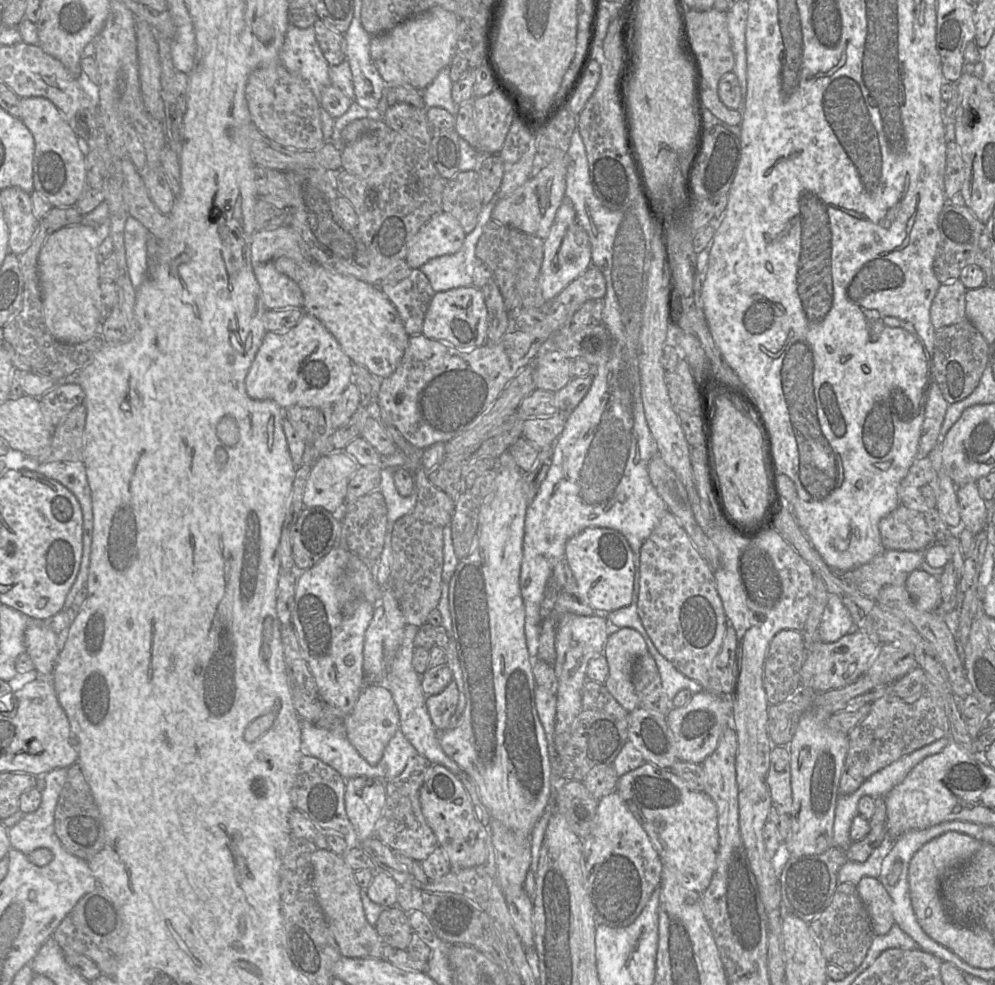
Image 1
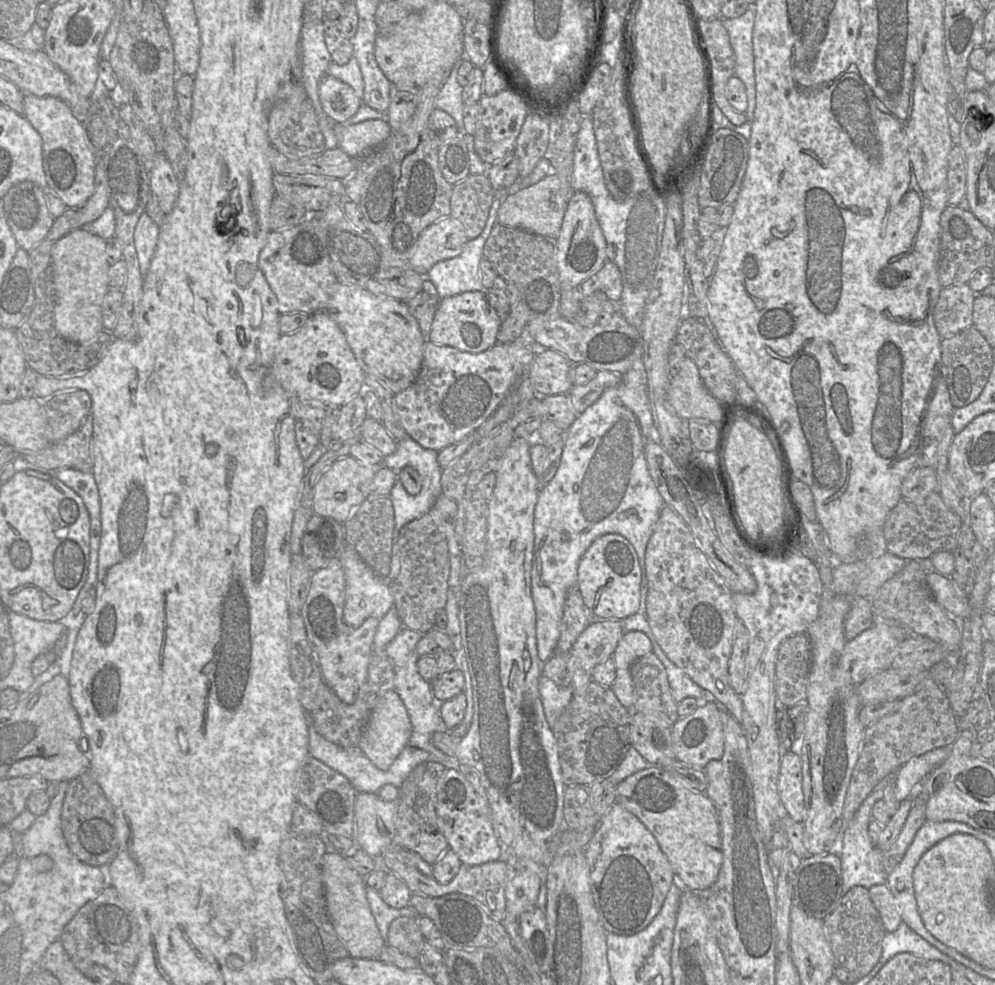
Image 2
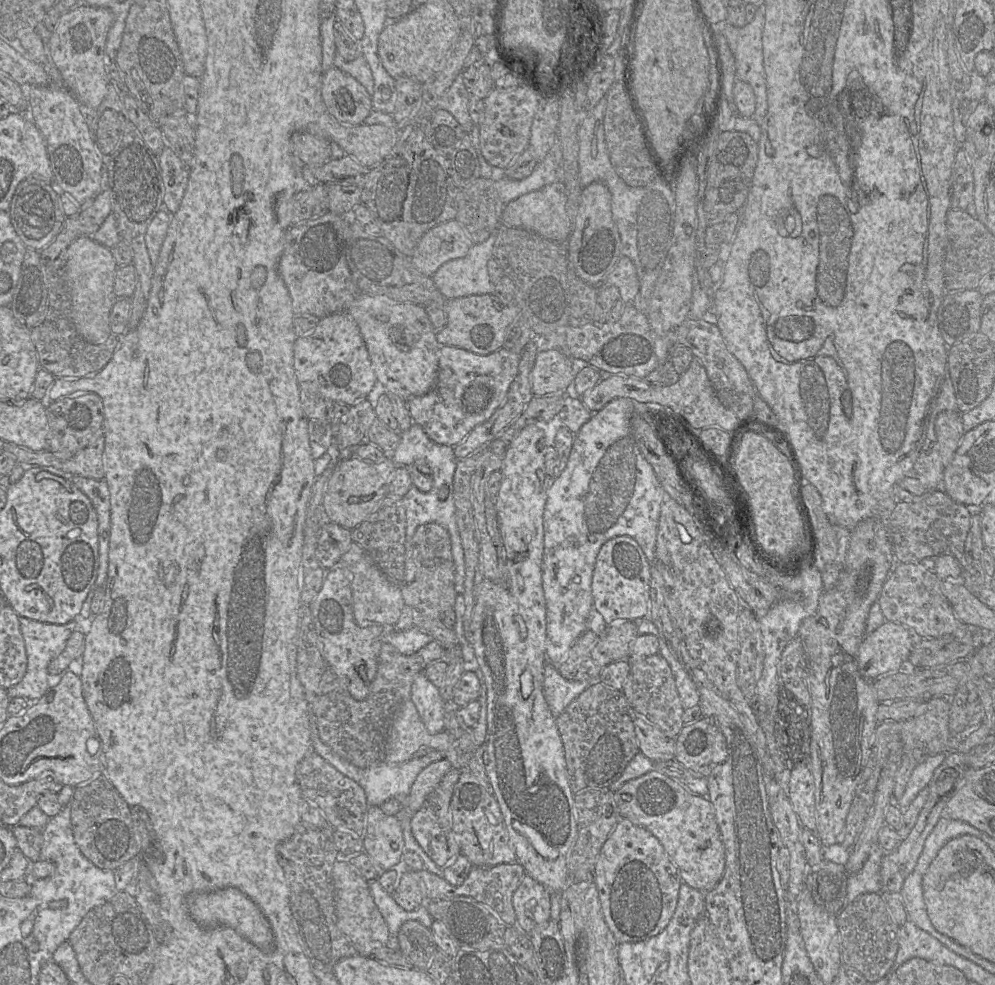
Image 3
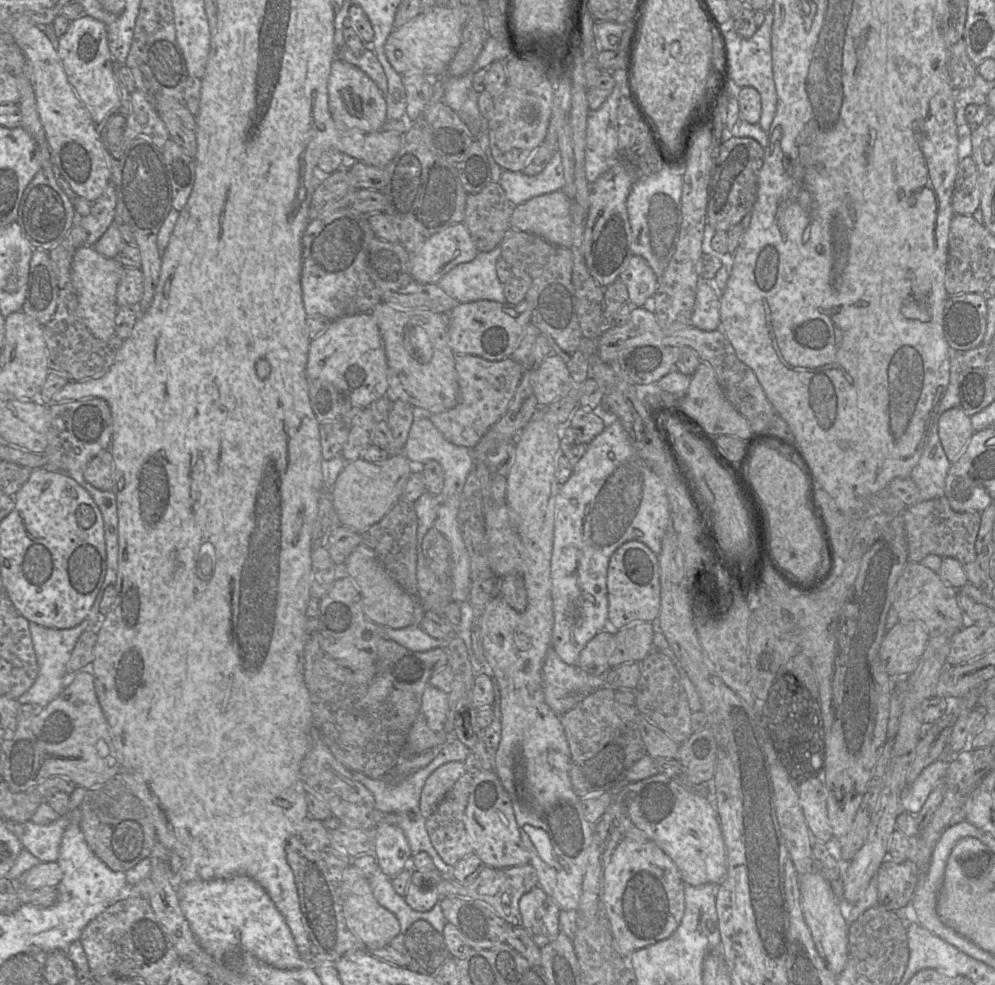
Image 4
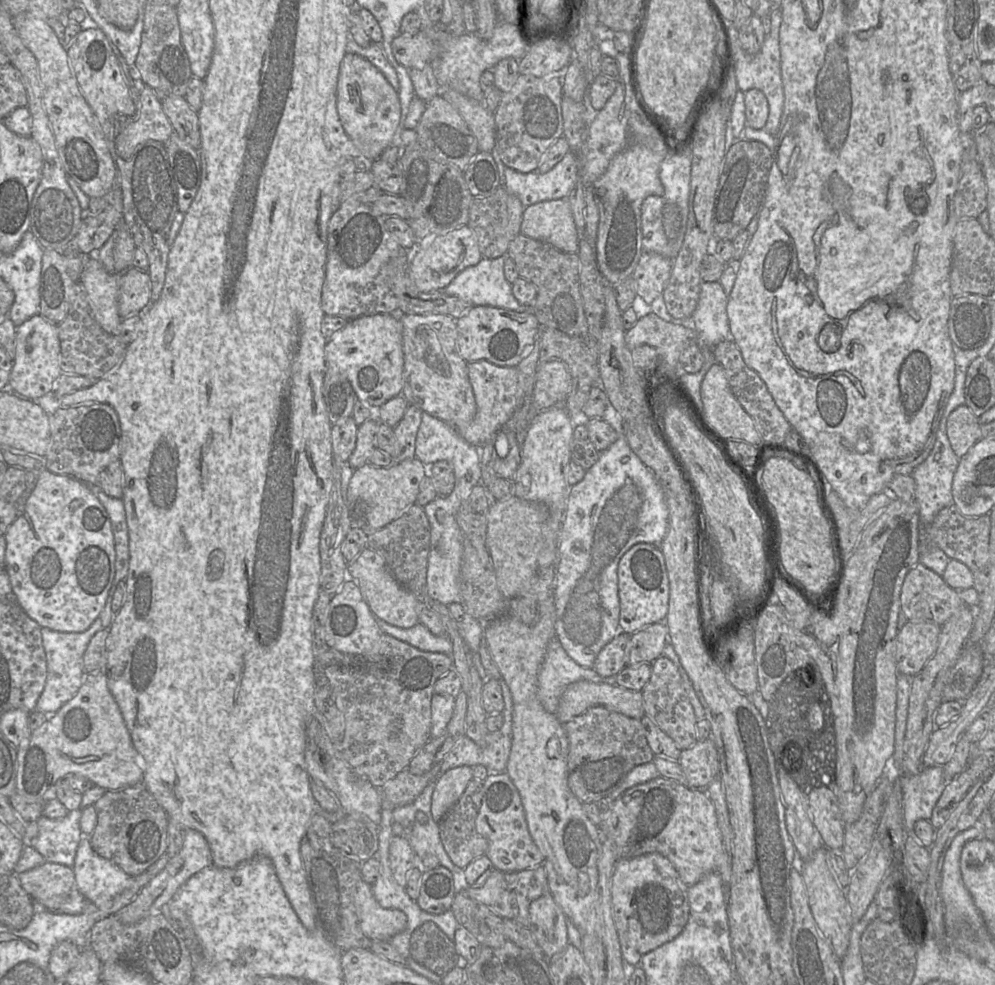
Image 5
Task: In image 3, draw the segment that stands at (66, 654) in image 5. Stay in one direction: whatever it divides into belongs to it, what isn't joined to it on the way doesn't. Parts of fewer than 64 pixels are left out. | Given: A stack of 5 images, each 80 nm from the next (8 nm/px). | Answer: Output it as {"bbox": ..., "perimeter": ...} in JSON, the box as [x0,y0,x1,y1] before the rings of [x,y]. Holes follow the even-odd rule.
{"bbox":[6,617,76,700],"perimeter":[[[20,617],[20,624],[27,654],[27,670],[23,679],[18,684],[6,689],[6,691],[10,698],[22,697],[31,700],[39,700],[51,688],[49,684],[50,673],[48,666],[52,660],[62,653],[68,638],[76,631],[76,624],[73,621],[61,625],[48,624],[25,617]]]}

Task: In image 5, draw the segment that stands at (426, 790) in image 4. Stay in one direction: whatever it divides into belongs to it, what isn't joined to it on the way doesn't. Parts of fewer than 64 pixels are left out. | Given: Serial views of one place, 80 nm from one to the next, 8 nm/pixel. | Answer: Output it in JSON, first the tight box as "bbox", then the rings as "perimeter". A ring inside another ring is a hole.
{"bbox":[431,766,473,823],"perimeter":[[[459,766],[448,770],[436,781],[431,800],[431,814],[438,823],[460,799],[473,778],[472,768]]]}

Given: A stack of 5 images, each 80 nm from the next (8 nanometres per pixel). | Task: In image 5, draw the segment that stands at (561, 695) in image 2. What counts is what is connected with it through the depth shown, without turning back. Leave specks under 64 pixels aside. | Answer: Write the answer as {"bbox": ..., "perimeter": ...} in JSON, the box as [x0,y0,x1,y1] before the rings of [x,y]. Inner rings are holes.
{"bbox":[537,638,615,714],"perimeter":[[[553,638],[546,649],[537,680],[537,696],[543,708],[555,714],[564,690],[578,681],[615,684],[613,677],[601,677],[592,668],[577,664],[566,653],[557,638]]]}

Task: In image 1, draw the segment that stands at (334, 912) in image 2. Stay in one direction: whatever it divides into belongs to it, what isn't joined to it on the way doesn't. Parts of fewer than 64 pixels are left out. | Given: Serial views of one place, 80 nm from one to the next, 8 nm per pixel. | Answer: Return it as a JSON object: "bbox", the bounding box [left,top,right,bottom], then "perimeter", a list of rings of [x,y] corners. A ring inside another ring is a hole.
{"bbox":[312,849,384,959],"perimeter":[[[317,849],[312,854],[312,864],[317,899],[342,957],[382,959],[384,943],[375,927],[366,919],[355,871],[347,865],[344,857],[330,850]]]}

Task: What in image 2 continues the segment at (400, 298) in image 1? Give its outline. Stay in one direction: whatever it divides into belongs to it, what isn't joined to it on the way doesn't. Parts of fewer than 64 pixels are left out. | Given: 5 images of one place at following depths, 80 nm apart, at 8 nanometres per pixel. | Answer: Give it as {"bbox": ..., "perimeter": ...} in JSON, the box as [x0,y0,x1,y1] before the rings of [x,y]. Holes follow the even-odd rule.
{"bbox":[405,278,441,338],"perimeter":[[[425,278],[421,291],[414,298],[405,302],[426,338],[431,330],[431,325],[440,301],[441,298],[435,285],[428,278]]]}

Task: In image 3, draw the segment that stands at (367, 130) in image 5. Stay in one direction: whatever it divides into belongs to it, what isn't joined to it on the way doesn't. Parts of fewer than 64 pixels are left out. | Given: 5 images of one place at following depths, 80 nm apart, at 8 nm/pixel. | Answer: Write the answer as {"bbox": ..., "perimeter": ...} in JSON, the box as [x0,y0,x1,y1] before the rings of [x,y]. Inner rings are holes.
{"bbox":[321,66,373,126],"perimeter":[[[334,66],[323,72],[321,96],[330,115],[348,126],[365,124],[373,109],[371,94],[364,86]]]}

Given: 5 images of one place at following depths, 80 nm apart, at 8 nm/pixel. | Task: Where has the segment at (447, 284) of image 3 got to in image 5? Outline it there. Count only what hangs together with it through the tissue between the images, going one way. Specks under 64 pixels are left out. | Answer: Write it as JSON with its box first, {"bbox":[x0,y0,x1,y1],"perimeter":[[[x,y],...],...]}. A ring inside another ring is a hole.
{"bbox":[442,256,530,313],"perimeter":[[[506,256],[483,257],[476,265],[462,270],[442,291],[472,305],[487,305],[523,313],[530,310],[512,294],[511,283],[504,276]]]}

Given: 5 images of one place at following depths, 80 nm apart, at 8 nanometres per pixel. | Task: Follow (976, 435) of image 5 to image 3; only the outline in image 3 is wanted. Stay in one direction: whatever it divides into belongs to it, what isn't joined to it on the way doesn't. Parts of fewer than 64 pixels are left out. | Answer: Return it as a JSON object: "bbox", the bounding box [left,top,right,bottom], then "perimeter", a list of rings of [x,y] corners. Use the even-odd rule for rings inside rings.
{"bbox":[935,410,965,468],"perimeter":[[[958,410],[941,412],[935,422],[935,432],[939,444],[940,456],[946,468],[957,450],[965,433],[962,423],[962,413]]]}

